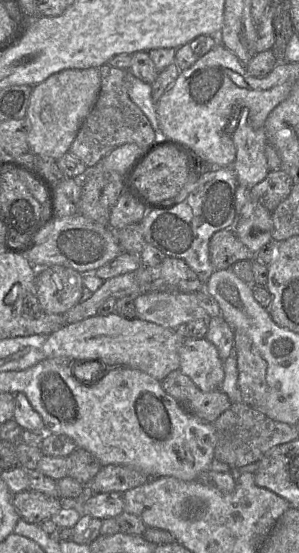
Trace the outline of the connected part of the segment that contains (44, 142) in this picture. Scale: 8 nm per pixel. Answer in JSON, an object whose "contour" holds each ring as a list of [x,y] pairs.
{"contour":[[[97,68],[62,70],[33,86],[24,117],[30,151],[54,161],[67,153],[93,109],[100,88],[101,78]]]}

